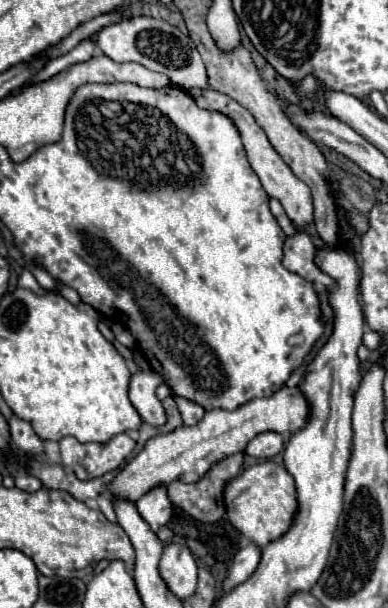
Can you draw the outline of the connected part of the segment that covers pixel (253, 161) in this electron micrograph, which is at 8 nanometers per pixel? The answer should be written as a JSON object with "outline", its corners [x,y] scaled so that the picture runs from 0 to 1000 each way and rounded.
{"outline":[[[526,145],[521,155],[505,161],[505,171],[515,178],[531,178],[531,181],[557,181],[557,184],[572,184],[582,188],[613,211],[619,224],[624,224],[624,234],[629,234],[629,243],[639,250],[639,266],[649,273],[649,280],[665,286],[680,313],[701,322],[701,326],[716,326],[742,352],[742,359],[758,365],[758,372],[768,375],[784,375],[789,368],[804,365],[804,322],[799,322],[799,309],[794,303],[784,303],[768,289],[753,286],[747,273],[722,260],[722,253],[701,243],[701,237],[691,234],[680,214],[665,207],[665,201],[655,197],[655,191],[629,178],[619,174],[608,164],[598,164],[593,158],[572,155],[572,151],[557,151],[557,148],[541,148],[541,145]]]}

